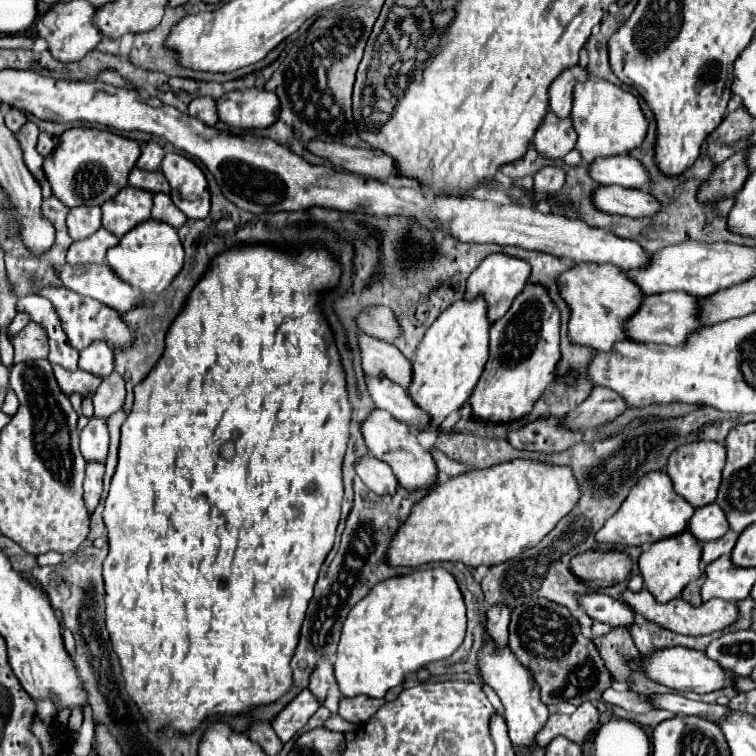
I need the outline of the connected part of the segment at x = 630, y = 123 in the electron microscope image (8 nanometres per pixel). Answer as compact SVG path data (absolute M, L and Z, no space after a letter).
M586 80L576 84L570 118L578 134L576 150L582 154L582 160L586 164L594 162L600 156L616 156L616 154L602 154L602 152L622 154L638 148L648 128L648 120L640 110L638 98L608 80Z

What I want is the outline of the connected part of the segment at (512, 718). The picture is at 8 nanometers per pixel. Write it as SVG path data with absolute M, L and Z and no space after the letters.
M486 636L484 646L482 646L480 654L478 654L478 666L480 666L480 672L482 672L484 682L496 690L496 694L500 696L500 700L502 700L502 704L504 704L504 708L506 708L504 720L506 720L508 736L510 736L510 740L512 740L516 752L518 752L518 754L528 752L530 748L536 746L536 732L540 732L540 728L546 724L546 720L548 720L548 716L550 716L548 708L546 708L546 706L542 704L542 700L540 700L540 692L538 692L540 688L538 688L538 684L534 682L530 670L526 670L526 668L516 660L516 656L510 652L510 648L504 648L502 652L496 652L494 646L492 646L492 642L488 640L488 636Z

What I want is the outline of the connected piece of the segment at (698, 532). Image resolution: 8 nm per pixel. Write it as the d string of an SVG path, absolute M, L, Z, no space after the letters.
M716 502L698 508L690 520L690 532L700 542L710 542L710 540L722 538L728 530L730 530L728 520Z

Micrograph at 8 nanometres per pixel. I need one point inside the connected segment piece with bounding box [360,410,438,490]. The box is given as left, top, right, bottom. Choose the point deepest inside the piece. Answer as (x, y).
(389, 439)

